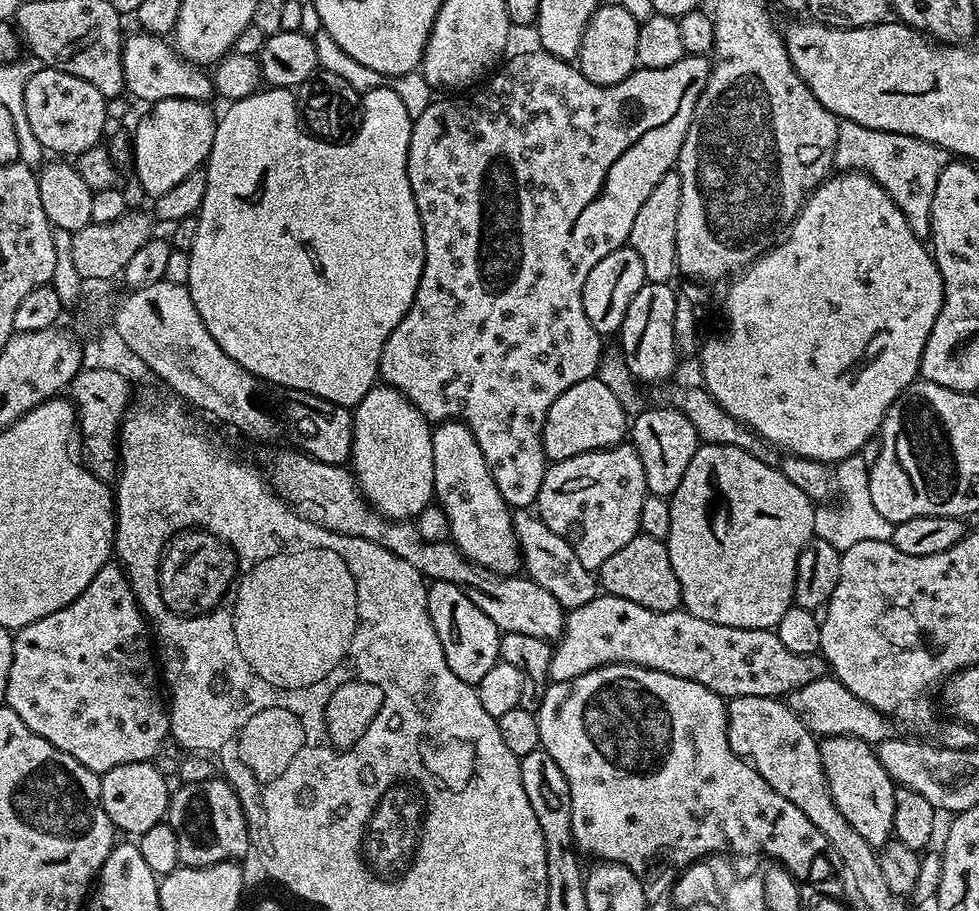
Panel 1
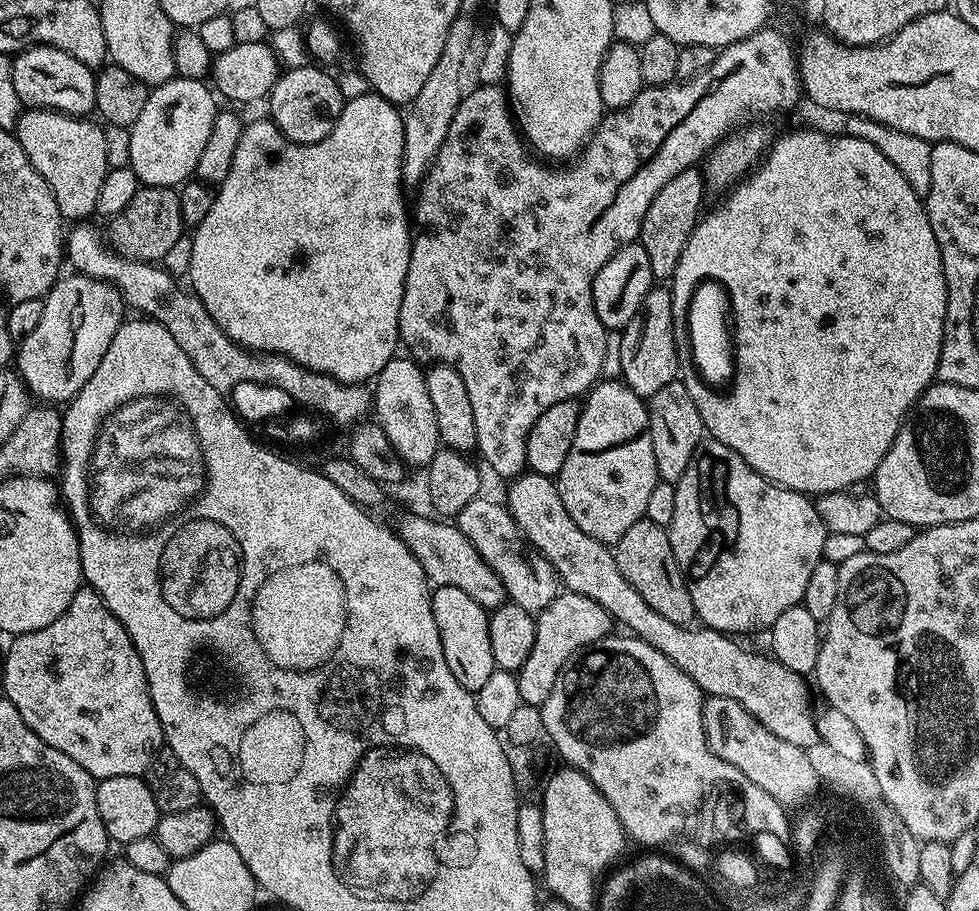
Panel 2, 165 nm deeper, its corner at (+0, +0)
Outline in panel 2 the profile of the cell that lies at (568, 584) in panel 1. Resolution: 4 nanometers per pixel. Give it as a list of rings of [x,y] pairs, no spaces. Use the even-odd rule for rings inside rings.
[[[481,494],[474,502],[470,502],[454,517],[456,527],[462,530],[490,566],[494,574],[502,582],[506,590],[508,600],[513,604],[522,606],[522,610],[533,614],[539,614],[561,591],[562,585],[552,569],[551,562],[540,552],[536,551],[525,541],[525,536],[516,524],[508,508],[496,500],[487,500],[487,495]]]

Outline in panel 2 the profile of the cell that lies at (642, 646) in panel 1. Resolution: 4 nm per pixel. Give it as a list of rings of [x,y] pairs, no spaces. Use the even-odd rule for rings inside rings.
[[[564,590],[536,616],[536,633],[534,646],[526,658],[526,662],[516,673],[518,694],[526,704],[543,706],[546,698],[550,698],[550,690],[554,690],[554,682],[558,673],[564,671],[564,665],[571,661],[576,653],[588,645],[598,642],[603,636],[611,636],[614,632],[612,616],[598,606],[590,598],[582,594]]]

